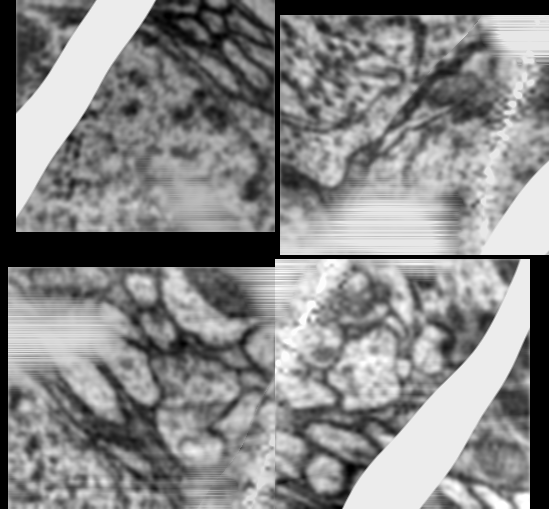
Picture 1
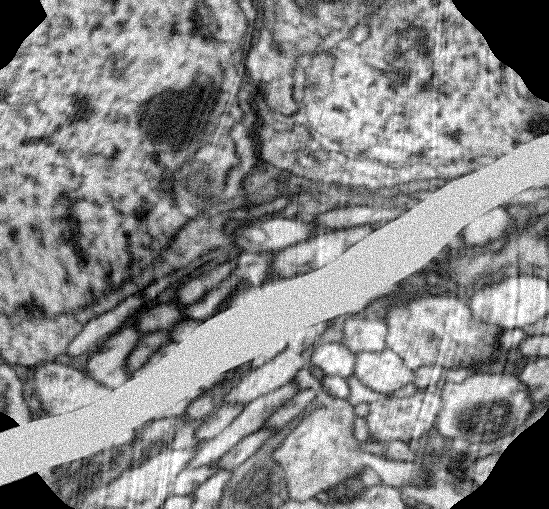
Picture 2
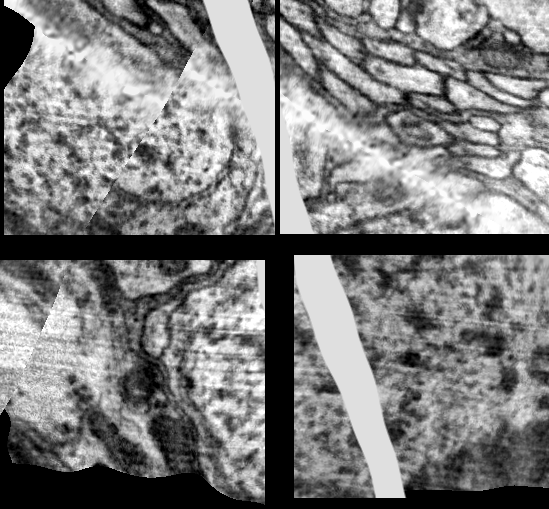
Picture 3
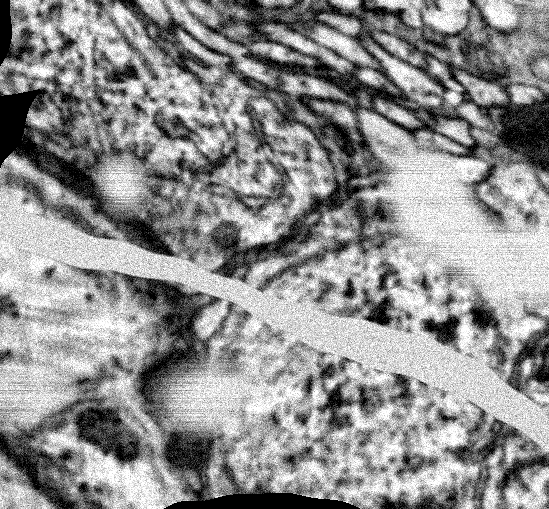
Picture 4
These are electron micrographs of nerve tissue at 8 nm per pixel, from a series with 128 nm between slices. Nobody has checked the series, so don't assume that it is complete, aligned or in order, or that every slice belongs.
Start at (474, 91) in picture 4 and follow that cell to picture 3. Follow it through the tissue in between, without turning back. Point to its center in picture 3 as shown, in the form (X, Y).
(525, 88)

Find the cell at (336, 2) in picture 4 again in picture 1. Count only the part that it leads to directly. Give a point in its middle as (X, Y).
(302, 394)

